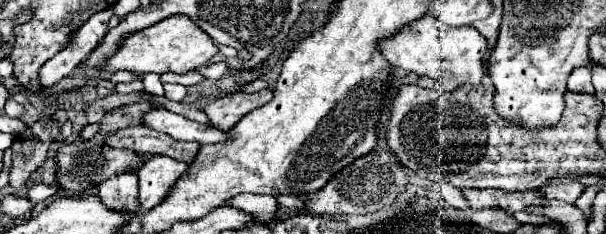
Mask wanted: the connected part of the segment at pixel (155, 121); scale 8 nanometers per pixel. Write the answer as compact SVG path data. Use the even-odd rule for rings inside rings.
M151 109L151 111L143 113L141 125L155 129L155 131L161 131L161 133L167 133L173 139L197 141L201 145L219 143L219 141L227 139L227 133L221 129L199 125L199 123L195 123L183 115L177 115L177 113L165 111L165 109Z

